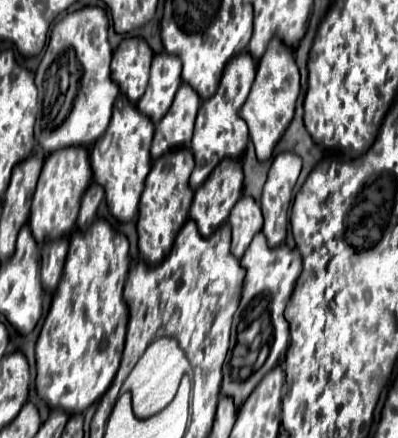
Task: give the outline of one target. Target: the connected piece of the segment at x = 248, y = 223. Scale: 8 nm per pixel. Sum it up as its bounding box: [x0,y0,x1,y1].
[229,195,263,259]

